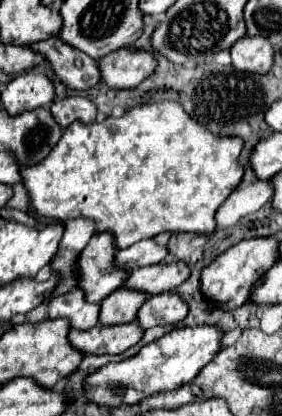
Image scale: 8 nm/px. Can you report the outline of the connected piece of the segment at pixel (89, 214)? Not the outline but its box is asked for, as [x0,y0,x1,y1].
[21,101,243,249]

